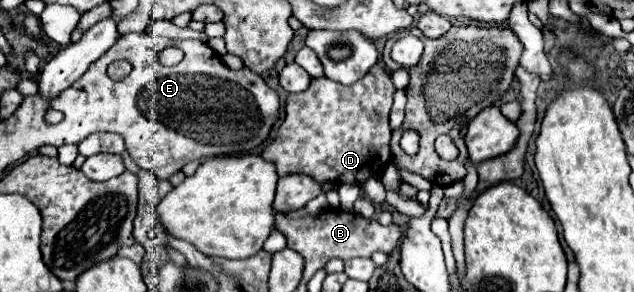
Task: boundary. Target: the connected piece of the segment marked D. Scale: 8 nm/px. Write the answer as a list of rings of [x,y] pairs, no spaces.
[[[380,65],[350,87],[326,77],[312,79],[306,91],[286,99],[286,119],[262,157],[276,165],[280,177],[306,173],[318,183],[352,183],[360,187],[368,177],[378,177],[392,159],[388,113],[394,91],[388,73]]]

